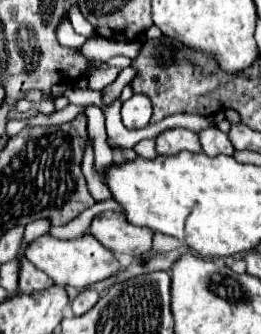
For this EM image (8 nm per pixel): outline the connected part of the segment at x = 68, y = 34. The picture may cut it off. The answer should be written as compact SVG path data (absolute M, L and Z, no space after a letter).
M68 19L59 24L56 30L56 38L59 44L64 45L64 47L80 47L80 45L86 41L82 35L78 35L78 33L72 29L72 25L70 25Z

